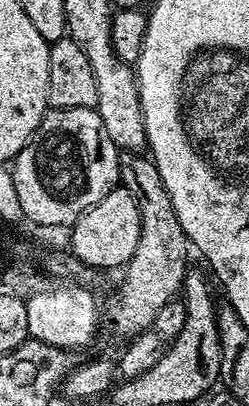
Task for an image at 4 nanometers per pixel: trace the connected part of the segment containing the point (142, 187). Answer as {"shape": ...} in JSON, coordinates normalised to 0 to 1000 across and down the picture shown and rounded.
{"shape":[[[486,374],[478,451],[522,468],[538,498],[554,498],[562,530],[554,606],[490,663],[498,692],[450,749],[450,788],[470,813],[498,833],[526,833],[606,810],[627,796],[635,764],[711,736],[739,697],[739,675],[763,660],[763,603],[751,576],[731,567],[731,547],[715,547],[715,527],[699,527],[699,498],[683,498],[683,478],[667,478],[651,429],[635,429],[635,409],[606,382]]]}

